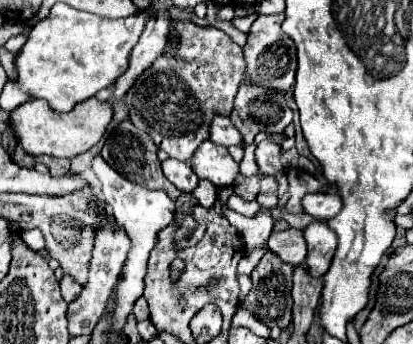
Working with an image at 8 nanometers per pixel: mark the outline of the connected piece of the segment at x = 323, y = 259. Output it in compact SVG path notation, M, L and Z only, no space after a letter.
M313 222L309 224L305 230L305 240L307 240L307 270L311 276L321 276L327 272L333 256L335 256L335 248L337 248L337 236L335 232L331 232L331 228L327 228L327 224L321 222Z

